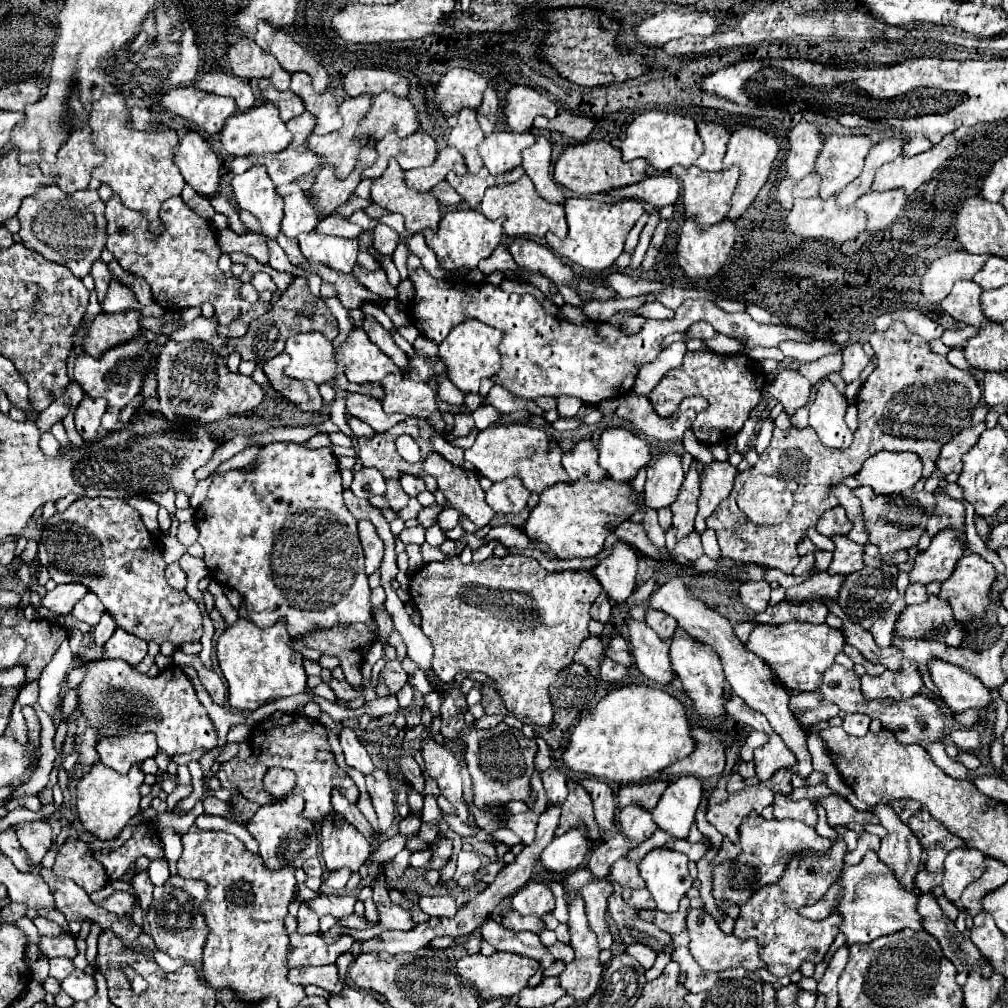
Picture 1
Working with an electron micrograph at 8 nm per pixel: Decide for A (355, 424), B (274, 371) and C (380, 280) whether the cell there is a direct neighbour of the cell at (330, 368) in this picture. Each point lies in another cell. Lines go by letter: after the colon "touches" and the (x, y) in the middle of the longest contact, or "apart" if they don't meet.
A: apart
B: touches (293, 377)
C: apart

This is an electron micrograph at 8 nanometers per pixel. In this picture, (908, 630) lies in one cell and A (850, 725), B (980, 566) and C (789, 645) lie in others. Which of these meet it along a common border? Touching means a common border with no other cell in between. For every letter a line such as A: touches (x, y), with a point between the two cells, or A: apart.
A: apart
B: touches (952, 614)
C: apart

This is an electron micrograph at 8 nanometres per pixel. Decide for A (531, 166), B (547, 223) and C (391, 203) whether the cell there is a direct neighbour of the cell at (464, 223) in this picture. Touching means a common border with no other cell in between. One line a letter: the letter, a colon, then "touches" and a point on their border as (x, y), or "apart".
A: apart
B: touches (493, 218)
C: touches (431, 229)

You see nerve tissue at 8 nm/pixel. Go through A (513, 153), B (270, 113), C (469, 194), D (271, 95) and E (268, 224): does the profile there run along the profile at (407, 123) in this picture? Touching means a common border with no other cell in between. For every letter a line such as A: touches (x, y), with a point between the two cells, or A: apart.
A: apart
B: apart
C: apart
D: apart
E: apart

